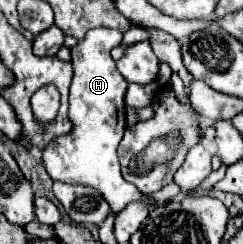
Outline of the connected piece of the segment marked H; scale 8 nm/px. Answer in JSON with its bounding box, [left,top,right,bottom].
[43,28,155,214]

